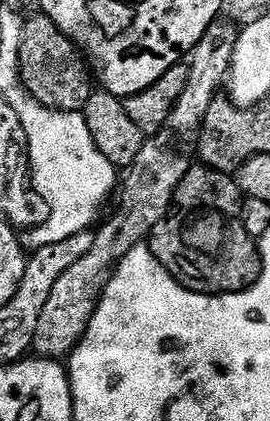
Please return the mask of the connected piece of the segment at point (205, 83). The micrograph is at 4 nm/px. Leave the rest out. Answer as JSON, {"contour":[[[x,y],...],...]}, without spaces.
{"contour":[[[216,20],[207,29],[205,36],[197,40],[189,55],[185,88],[165,124],[144,141],[141,152],[137,152],[137,160],[133,160],[133,164],[124,173],[127,174],[124,178],[122,175],[121,189],[118,191],[119,203],[116,204],[111,219],[94,231],[93,248],[71,268],[66,269],[54,285],[53,292],[42,309],[36,335],[33,336],[31,350],[38,357],[63,360],[76,350],[80,340],[87,334],[89,324],[99,307],[99,299],[103,297],[119,259],[124,258],[134,246],[150,239],[152,228],[161,224],[163,217],[170,212],[181,180],[185,180],[187,173],[193,169],[199,135],[207,121],[209,108],[228,79],[240,31],[240,27],[230,21]]]}

